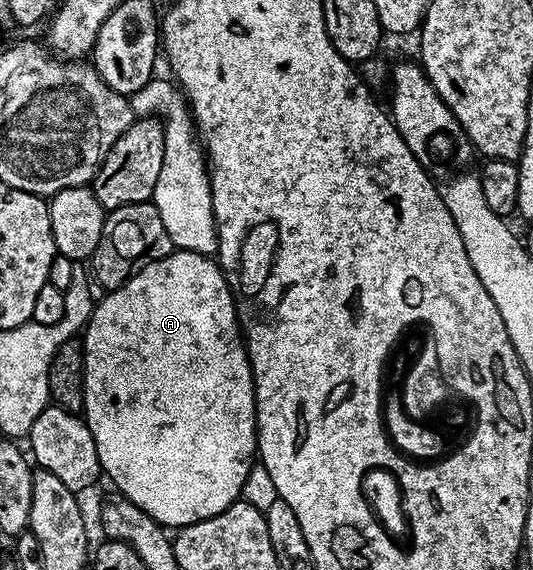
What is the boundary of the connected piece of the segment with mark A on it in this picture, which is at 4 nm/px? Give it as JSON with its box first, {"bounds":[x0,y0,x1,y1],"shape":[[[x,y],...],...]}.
{"bounds":[82,249,256,528],"shape":[[[173,249],[171,254],[162,256],[162,260],[154,260],[150,264],[146,264],[146,268],[142,268],[142,272],[138,272],[130,280],[126,280],[117,290],[107,291],[103,295],[105,298],[95,303],[92,308],[92,315],[87,326],[82,331],[82,345],[84,348],[84,408],[82,417],[87,422],[90,432],[94,436],[94,444],[98,448],[98,460],[100,461],[100,469],[109,478],[118,489],[121,490],[123,497],[129,502],[133,502],[138,508],[142,508],[142,512],[146,512],[152,519],[159,522],[165,528],[179,528],[181,526],[189,526],[195,522],[206,520],[210,516],[218,516],[218,512],[226,512],[226,508],[230,508],[237,502],[242,495],[242,484],[246,484],[246,476],[250,472],[250,468],[254,465],[256,453],[256,397],[254,396],[254,380],[252,379],[252,369],[250,368],[250,360],[248,359],[248,347],[244,345],[244,335],[240,332],[240,324],[236,320],[236,301],[232,295],[232,289],[228,286],[226,276],[222,272],[219,261],[215,257],[199,254],[198,252],[190,252],[189,250]]]}

